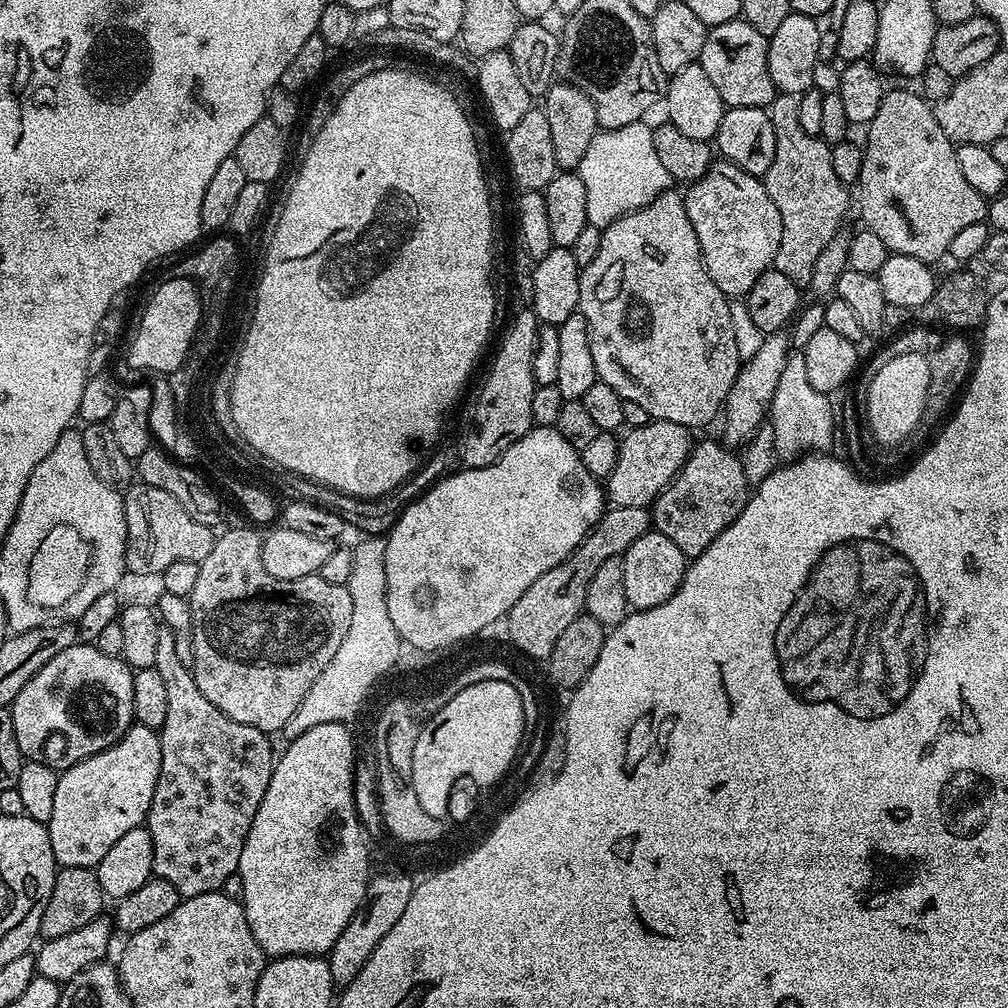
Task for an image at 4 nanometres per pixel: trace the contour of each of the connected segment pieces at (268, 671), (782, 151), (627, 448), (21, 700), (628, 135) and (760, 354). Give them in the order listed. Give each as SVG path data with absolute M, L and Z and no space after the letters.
M247 527L232 528L229 532L219 533L216 536L210 554L206 554L206 558L199 565L200 569L194 590L186 598L192 615L192 641L194 642L192 677L196 679L198 690L202 690L202 694L206 694L206 698L210 702L214 702L214 706L218 706L218 710L222 710L222 714L226 714L226 718L230 718L236 724L254 726L265 734L273 734L272 732L279 733L283 730L286 722L290 722L290 718L294 718L294 710L298 710L298 706L302 706L302 698L306 698L306 690L310 690L310 686L314 686L314 678L318 678L318 674L322 674L322 670L326 670L326 666L330 666L330 658L334 658L338 646L342 646L342 638L346 638L346 630L350 630L350 614L354 614L354 602L350 602L350 590L347 584L326 582L319 574L293 580L283 580L266 574L266 566L262 566L261 533L256 533L259 531L255 527Z
M778 94L772 99L766 111L770 122L774 122L774 162L770 162L770 170L762 177L770 198L774 198L774 206L778 206L778 214L782 214L782 242L778 242L778 254L774 267L795 284L808 286L811 282L812 267L818 260L818 254L826 249L828 243L837 239L840 223L848 212L849 185L843 184L834 174L834 165L830 163L831 147L827 140L820 136L811 136L802 130L802 122L798 122L798 100L795 96Z
M651 419L648 424L629 427L619 437L618 462L606 478L606 500L609 505L648 508L663 488L667 488L682 470L686 458L692 453L693 433L678 422Z
M77 642L71 644L62 654L54 654L26 686L14 698L10 706L14 734L18 738L20 753L25 761L42 762L46 766L63 770L114 746L126 734L126 730L134 723L134 690L133 669L118 656L102 654L95 643Z
M639 120L630 126L597 131L579 166L582 183L586 185L586 218L598 229L605 229L627 212L646 208L661 191L673 183L654 151L653 125Z
M769 333L765 340L749 360L741 365L738 378L735 379L734 386L731 387L730 394L724 407L723 439L732 446L747 443L757 429L765 423L769 408L772 405L774 390L777 389L781 372L790 354L790 344L783 333Z

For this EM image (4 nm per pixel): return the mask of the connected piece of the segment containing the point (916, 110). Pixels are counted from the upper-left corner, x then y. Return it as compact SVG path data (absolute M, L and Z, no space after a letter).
M896 88L885 91L882 102L878 106L878 114L874 114L874 118L866 125L868 132L868 141L863 141L862 147L864 157L862 158L862 174L858 181L858 189L860 188L860 216L864 219L863 227L867 231L878 234L878 238L882 238L882 242L886 242L889 253L906 254L910 258L918 258L919 260L927 260L935 262L941 255L947 253L950 242L959 232L966 226L974 226L974 222L984 220L988 215L988 200L982 194L978 194L978 190L974 190L974 186L970 186L970 182L966 182L966 178L962 175L962 169L958 166L958 158L956 157L957 145L946 134L946 130L942 130L942 126L938 126L938 118L936 117L933 105L921 95L919 91L907 92L904 88Z

